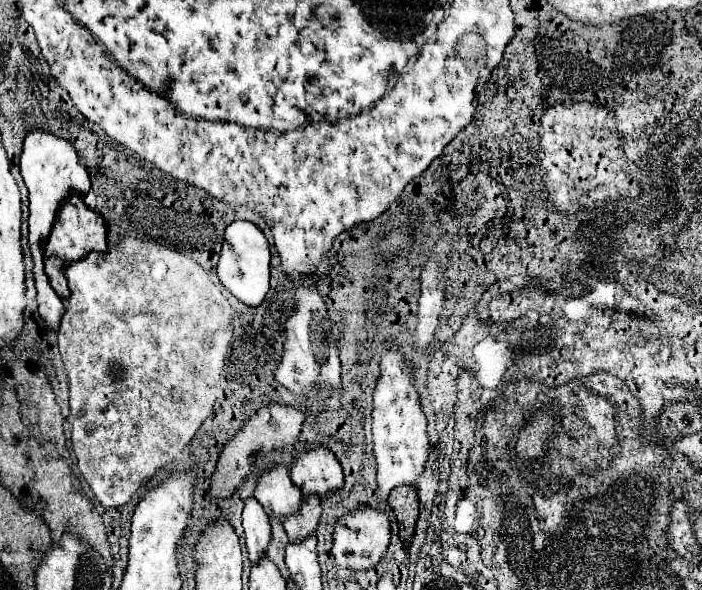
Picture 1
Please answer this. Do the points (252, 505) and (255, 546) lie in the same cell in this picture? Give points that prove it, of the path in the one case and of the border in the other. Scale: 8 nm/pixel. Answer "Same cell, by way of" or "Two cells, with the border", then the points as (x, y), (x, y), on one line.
Same cell, by way of (253, 545)

